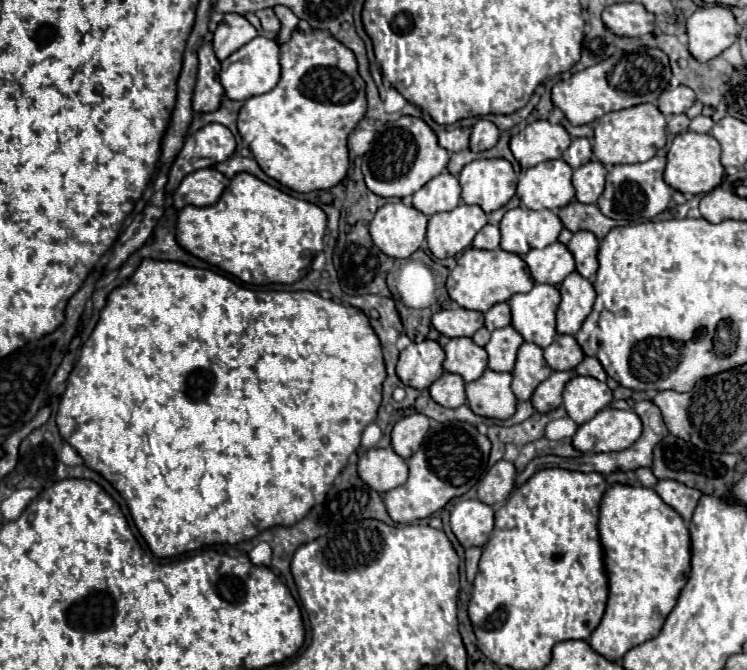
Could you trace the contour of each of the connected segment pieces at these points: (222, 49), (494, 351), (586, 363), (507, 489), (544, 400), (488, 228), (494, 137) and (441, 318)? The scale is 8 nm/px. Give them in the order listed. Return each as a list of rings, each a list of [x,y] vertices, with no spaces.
[[[225,13],[213,33],[215,55],[223,61],[257,35],[257,29],[239,13]]]
[[[509,325],[503,329],[495,329],[491,333],[485,351],[489,353],[489,369],[491,371],[513,371],[517,349],[521,347],[523,337]]]
[[[583,357],[583,361],[577,365],[575,371],[577,371],[579,375],[589,375],[589,377],[595,377],[595,379],[599,379],[599,381],[605,381],[605,379],[607,379],[605,369],[601,367],[599,359],[595,359],[595,357]]]
[[[501,459],[497,461],[487,475],[483,477],[483,481],[479,483],[477,489],[477,497],[481,503],[487,505],[497,505],[501,501],[505,501],[509,497],[509,493],[513,491],[513,477],[517,475],[513,463]]]
[[[553,371],[551,377],[545,379],[531,395],[533,409],[537,413],[549,413],[557,409],[561,405],[561,391],[569,379],[571,379],[571,371]]]
[[[485,225],[473,239],[475,249],[499,249],[499,227],[495,225]]]
[[[479,119],[475,125],[473,125],[473,131],[471,131],[471,151],[477,153],[477,151],[487,151],[491,147],[495,147],[499,141],[499,129],[487,121],[487,119]]]
[[[469,309],[437,311],[433,315],[433,327],[445,337],[473,337],[483,327],[483,313]]]

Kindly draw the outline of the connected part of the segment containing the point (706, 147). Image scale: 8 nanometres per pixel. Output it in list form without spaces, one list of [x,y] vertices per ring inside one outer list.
[[[693,131],[679,133],[669,151],[667,151],[667,167],[665,167],[665,183],[685,195],[703,195],[715,189],[723,179],[723,165],[719,161],[721,147],[715,137],[701,135]]]

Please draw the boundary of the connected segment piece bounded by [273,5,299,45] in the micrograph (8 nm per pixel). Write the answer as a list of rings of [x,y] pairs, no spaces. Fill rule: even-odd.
[[[277,5],[273,11],[275,11],[277,19],[281,21],[281,29],[277,33],[277,43],[283,45],[283,43],[287,43],[287,39],[291,39],[291,31],[297,27],[299,19],[287,7],[283,7],[283,5]]]

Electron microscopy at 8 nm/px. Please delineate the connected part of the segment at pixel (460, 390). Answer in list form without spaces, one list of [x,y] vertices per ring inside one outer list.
[[[443,373],[431,387],[429,393],[433,401],[437,401],[443,407],[455,409],[465,403],[465,383],[455,373]]]

